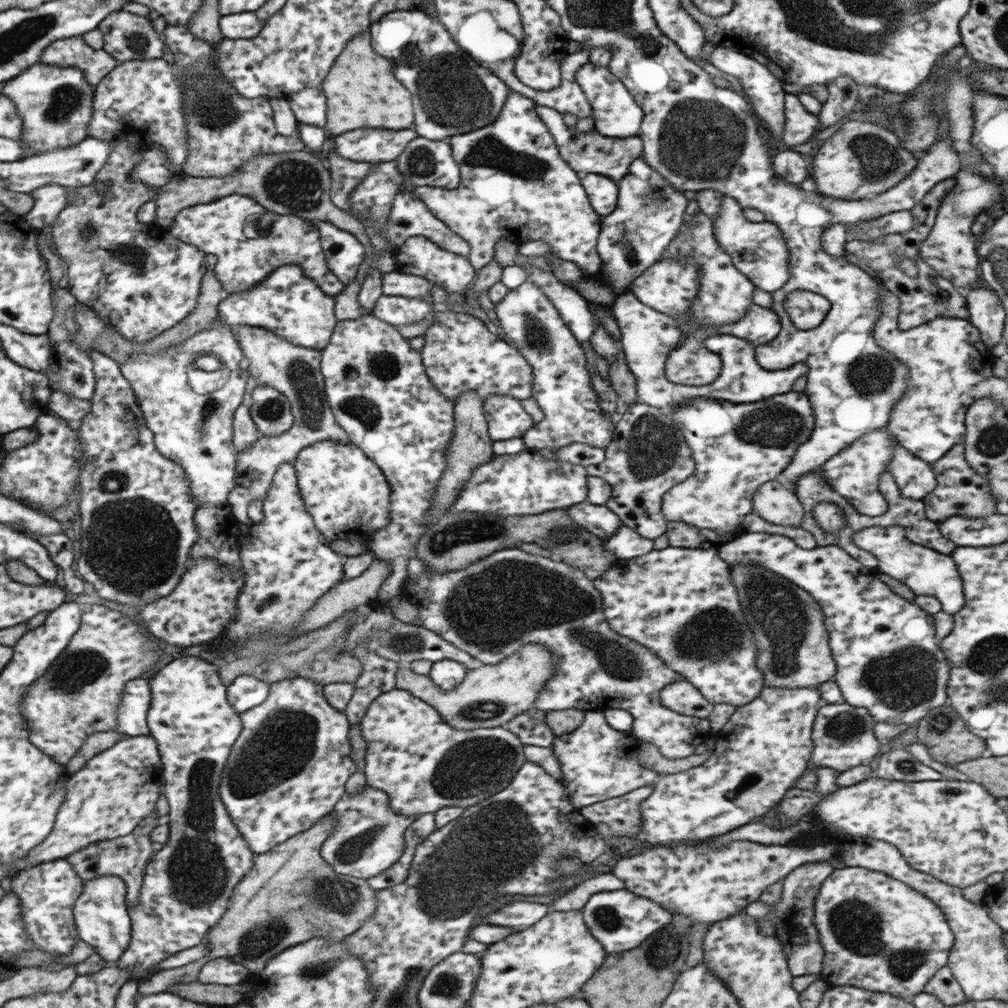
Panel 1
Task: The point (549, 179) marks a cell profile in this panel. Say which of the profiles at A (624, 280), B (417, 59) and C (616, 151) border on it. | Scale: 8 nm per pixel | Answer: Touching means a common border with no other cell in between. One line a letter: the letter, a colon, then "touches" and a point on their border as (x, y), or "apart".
A: touches (595, 243)
B: touches (485, 124)
C: touches (553, 142)

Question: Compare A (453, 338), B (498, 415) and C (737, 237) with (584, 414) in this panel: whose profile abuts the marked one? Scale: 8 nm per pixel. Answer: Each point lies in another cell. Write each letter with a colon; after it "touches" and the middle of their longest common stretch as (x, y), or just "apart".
A: touches (529, 369)
B: touches (526, 430)
C: apart

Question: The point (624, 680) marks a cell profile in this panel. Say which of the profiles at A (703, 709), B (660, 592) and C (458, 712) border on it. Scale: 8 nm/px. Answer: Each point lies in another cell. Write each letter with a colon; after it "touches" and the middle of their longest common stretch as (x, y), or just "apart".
A: touches (671, 709)
B: touches (631, 639)
C: touches (520, 647)

